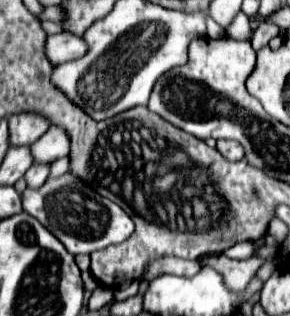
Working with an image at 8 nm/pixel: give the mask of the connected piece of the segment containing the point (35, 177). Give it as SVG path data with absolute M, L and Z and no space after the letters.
M34 163L34 165L26 171L24 179L28 181L28 187L40 187L40 185L46 181L48 173L50 173L50 163Z

